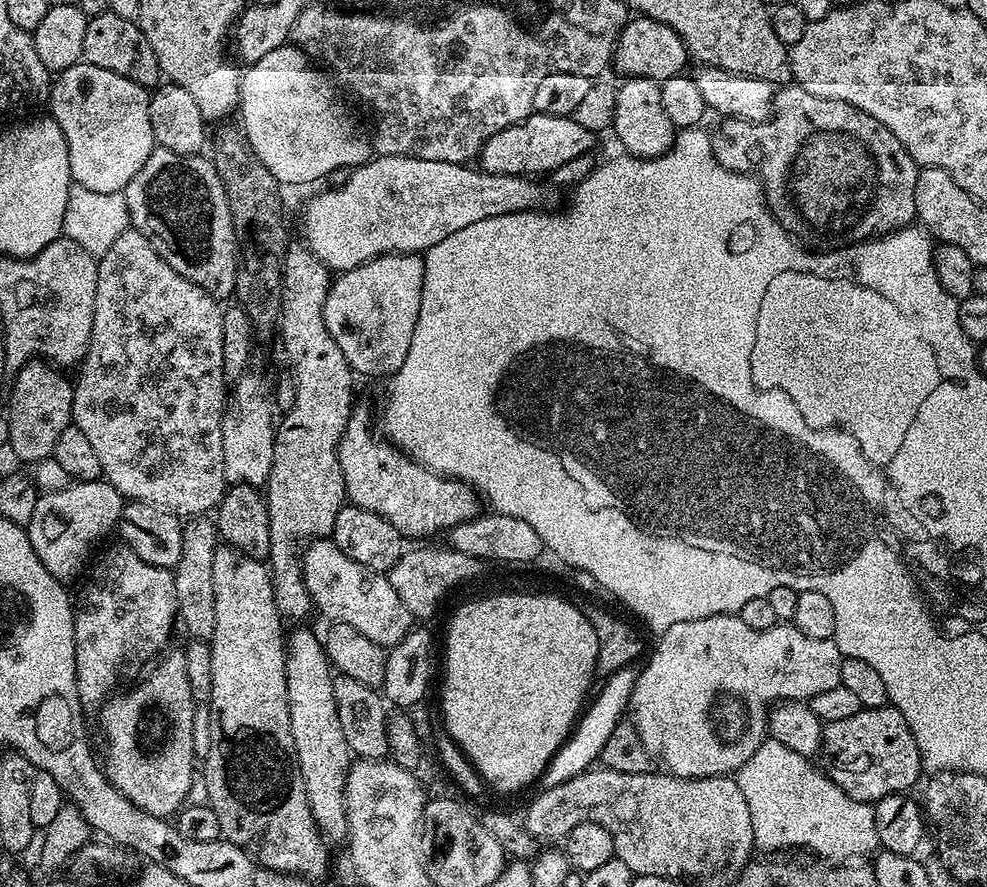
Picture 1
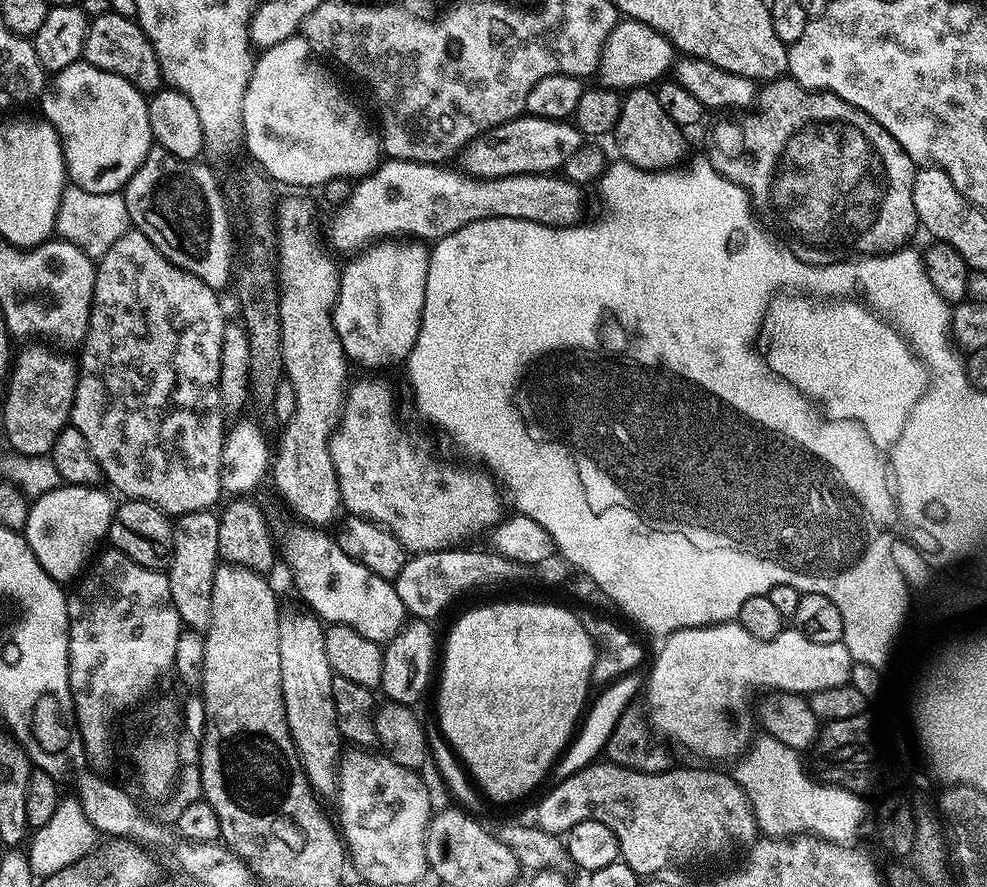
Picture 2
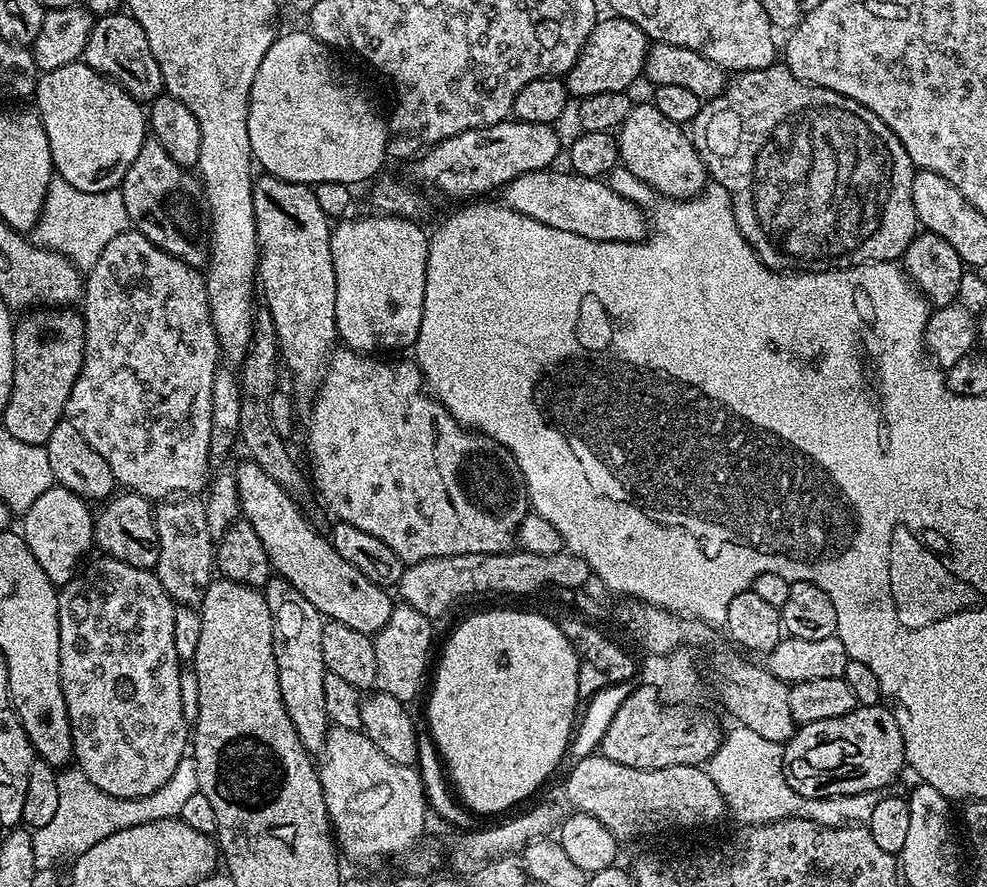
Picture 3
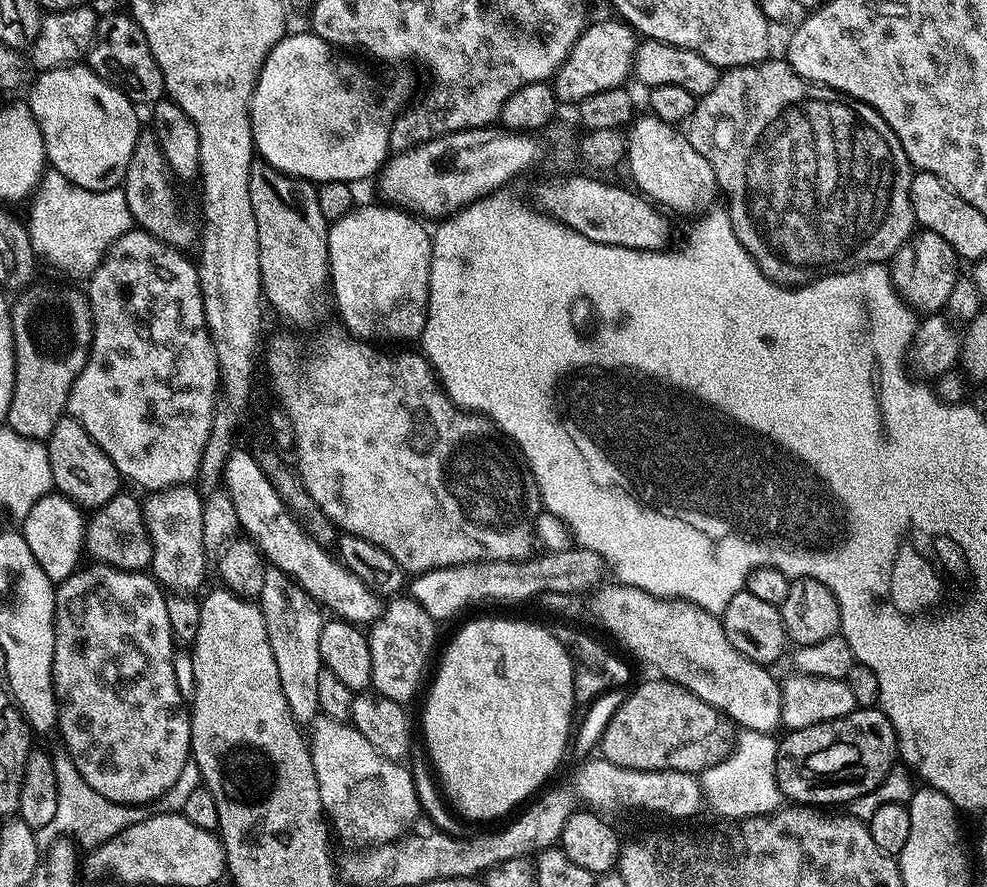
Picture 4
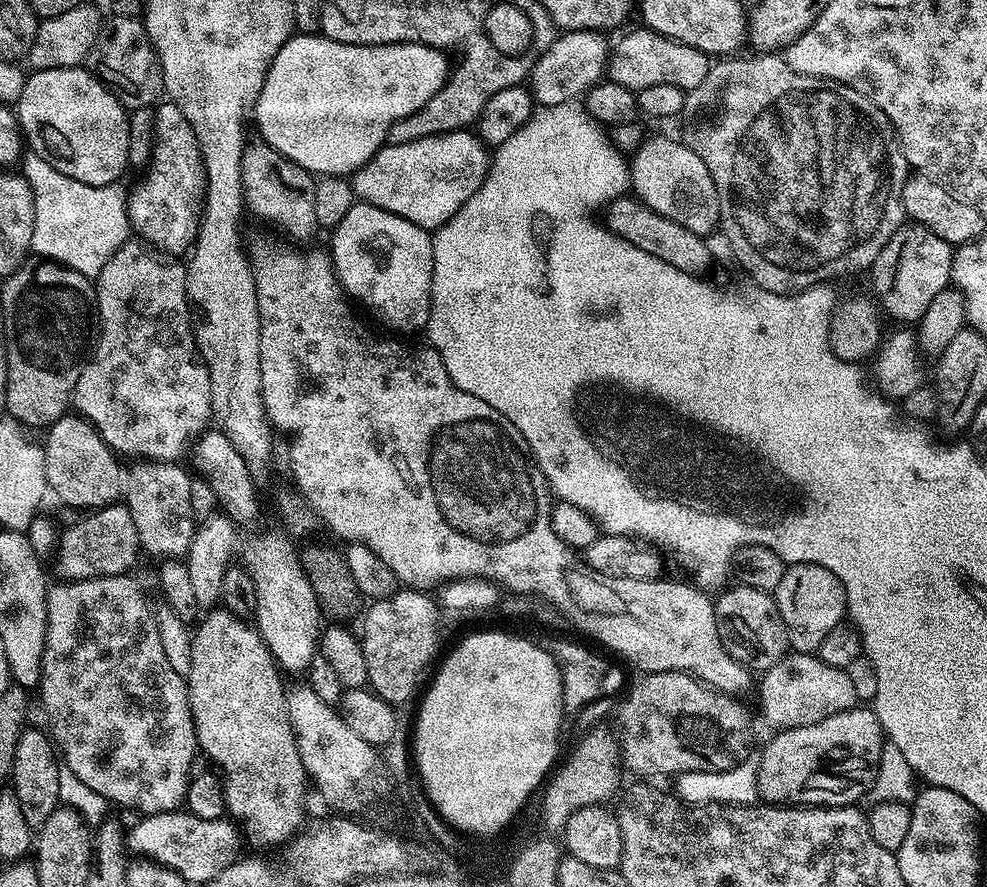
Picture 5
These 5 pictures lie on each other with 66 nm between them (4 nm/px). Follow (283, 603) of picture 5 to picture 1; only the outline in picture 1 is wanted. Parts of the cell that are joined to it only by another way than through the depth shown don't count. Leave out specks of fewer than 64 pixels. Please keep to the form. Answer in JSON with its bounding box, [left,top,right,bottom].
[286,626,350,841]

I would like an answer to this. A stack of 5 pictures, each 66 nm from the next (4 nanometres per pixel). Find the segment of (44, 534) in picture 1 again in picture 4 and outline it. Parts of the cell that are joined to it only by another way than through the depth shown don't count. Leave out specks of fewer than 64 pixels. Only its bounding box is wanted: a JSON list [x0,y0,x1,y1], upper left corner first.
[20,492,86,584]

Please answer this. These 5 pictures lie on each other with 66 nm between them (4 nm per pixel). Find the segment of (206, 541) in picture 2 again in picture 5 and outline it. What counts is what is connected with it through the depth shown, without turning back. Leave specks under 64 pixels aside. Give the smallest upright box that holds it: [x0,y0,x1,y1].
[122,462,197,562]

